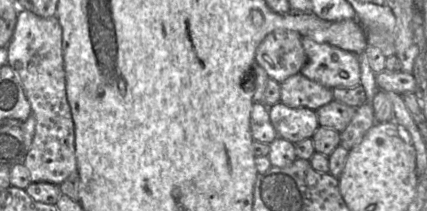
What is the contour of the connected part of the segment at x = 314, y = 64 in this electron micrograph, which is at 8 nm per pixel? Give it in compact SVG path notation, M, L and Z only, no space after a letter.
M302 37L302 46L306 62L300 72L305 77L330 89L360 85L357 54L309 37Z

